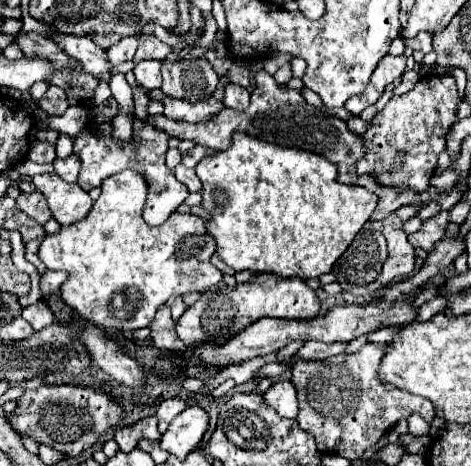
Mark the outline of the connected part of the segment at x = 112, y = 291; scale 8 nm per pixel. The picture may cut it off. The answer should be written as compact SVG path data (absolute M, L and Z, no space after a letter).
M120 171L102 183L102 195L96 199L94 207L86 219L64 225L56 235L46 235L38 257L48 269L64 269L68 273L66 283L60 287L62 301L72 307L82 319L88 319L104 329L134 331L148 327L154 313L174 295L186 295L190 291L208 291L222 281L222 273L210 263L212 253L216 253L214 237L206 233L204 221L192 213L176 211L158 227L150 227L142 219L142 207L146 201L146 181L136 171Z

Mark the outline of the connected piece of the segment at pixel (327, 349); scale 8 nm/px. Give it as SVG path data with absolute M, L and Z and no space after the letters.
M304 343L304 345L298 349L294 361L298 361L298 359L322 361L322 359L328 359L328 357L332 357L332 355L344 353L344 347L346 347L346 343L332 343L332 345L324 345L324 343Z

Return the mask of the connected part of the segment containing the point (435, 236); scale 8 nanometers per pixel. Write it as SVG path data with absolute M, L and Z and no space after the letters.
M440 211L440 215L424 221L422 229L408 235L408 241L414 245L414 247L420 247L424 249L426 253L432 253L434 251L434 245L442 239L444 231L446 231L446 225L450 221L450 215L446 211Z

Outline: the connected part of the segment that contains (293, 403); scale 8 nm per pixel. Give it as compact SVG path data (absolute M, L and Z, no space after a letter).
M288 379L276 381L266 393L264 393L266 405L270 405L280 417L296 419L298 415L298 399L296 399L296 389Z

